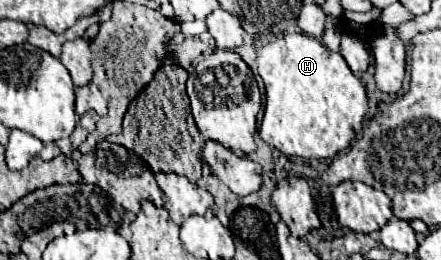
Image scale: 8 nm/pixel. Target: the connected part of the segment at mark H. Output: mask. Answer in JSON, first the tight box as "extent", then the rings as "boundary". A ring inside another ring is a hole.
{"extent":[257,34,369,158],"boundary":[[[285,34],[275,42],[269,42],[257,52],[259,76],[265,82],[265,116],[261,122],[259,136],[285,156],[299,158],[333,158],[337,152],[349,146],[355,134],[363,126],[363,118],[369,112],[367,94],[361,80],[349,70],[347,62],[339,52],[331,52],[319,40],[307,34]]]}

